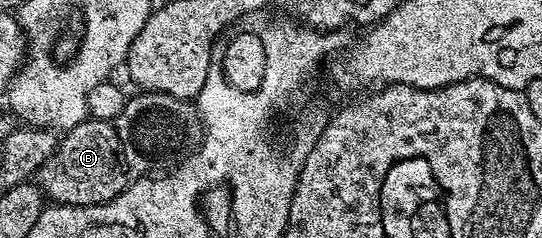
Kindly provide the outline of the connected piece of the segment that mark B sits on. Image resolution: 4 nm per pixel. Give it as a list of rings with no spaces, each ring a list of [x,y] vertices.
[[[136,92],[124,103],[124,110],[116,118],[102,120],[89,117],[87,122],[78,124],[67,131],[57,141],[56,150],[42,164],[42,168],[34,175],[35,181],[43,190],[45,199],[65,206],[97,206],[116,198],[139,178],[149,177],[152,170],[152,153],[160,150],[156,162],[160,168],[175,168],[185,160],[191,159],[204,143],[204,125],[195,101],[170,96],[162,92]]]

